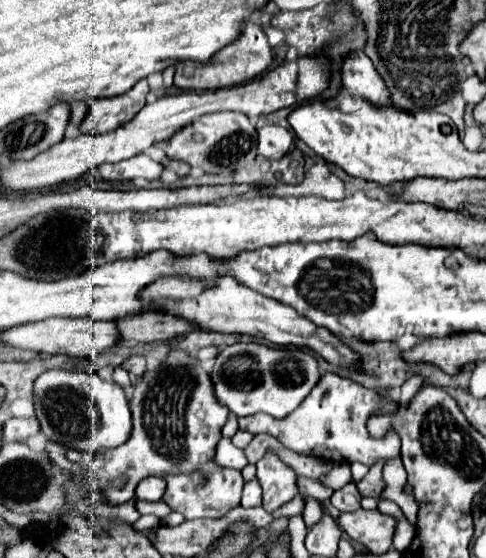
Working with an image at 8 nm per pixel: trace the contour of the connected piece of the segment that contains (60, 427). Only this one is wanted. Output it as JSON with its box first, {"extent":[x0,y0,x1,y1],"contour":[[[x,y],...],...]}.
{"extent":[34,372,132,454],"contour":[[[44,372],[34,382],[34,404],[44,436],[78,452],[96,454],[98,450],[122,446],[132,432],[132,414],[124,390],[116,382],[106,382],[86,372]]]}

